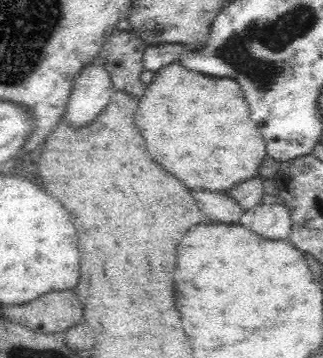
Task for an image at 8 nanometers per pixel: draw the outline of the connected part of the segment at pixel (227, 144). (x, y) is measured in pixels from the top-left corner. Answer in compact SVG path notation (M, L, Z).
M178 60L157 70L152 83L147 86L139 100L135 123L140 129L150 156L172 176L176 176L190 190L207 190L224 193L236 184L259 176L260 164L267 154L262 133L250 120L244 92L236 81L197 74L186 70Z

